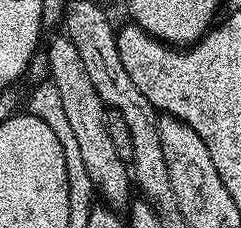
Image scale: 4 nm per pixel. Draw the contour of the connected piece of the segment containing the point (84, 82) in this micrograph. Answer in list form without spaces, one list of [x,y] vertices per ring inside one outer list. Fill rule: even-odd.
[[[58,33],[50,39],[46,47],[46,63],[50,66],[49,82],[60,89],[60,98],[72,125],[76,141],[80,144],[80,153],[84,156],[84,165],[88,169],[88,177],[92,177],[97,194],[104,198],[105,206],[122,209],[131,202],[130,187],[132,191],[132,171],[127,160],[116,153],[116,145],[112,145],[112,136],[108,133],[106,124],[107,105],[96,93],[96,85],[84,70],[84,61],[76,45],[64,33]]]

